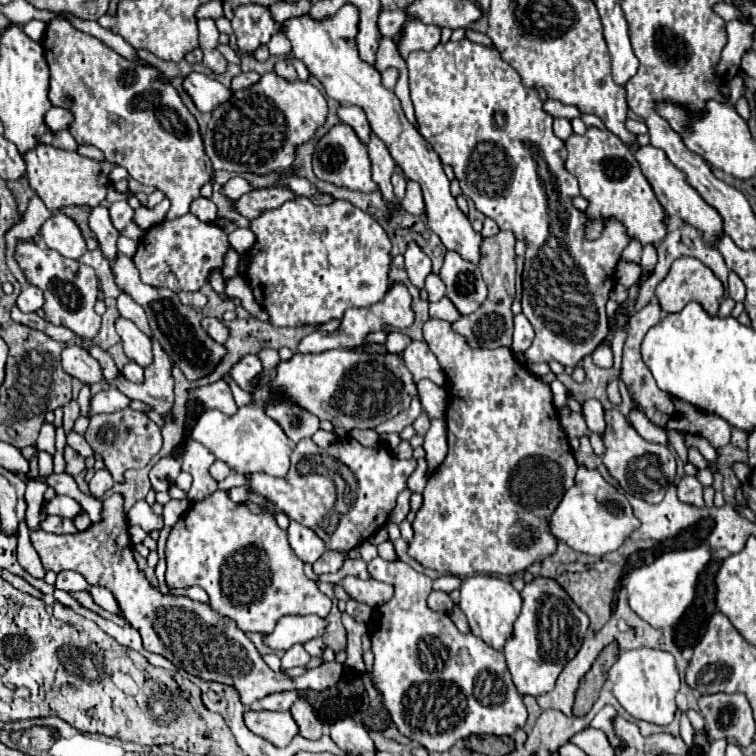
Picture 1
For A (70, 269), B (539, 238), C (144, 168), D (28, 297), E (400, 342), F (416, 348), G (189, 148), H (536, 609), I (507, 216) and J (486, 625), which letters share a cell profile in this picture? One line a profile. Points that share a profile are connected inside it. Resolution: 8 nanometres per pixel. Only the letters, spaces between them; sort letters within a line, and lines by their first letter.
A
B I
C G
D
E
F
H
J

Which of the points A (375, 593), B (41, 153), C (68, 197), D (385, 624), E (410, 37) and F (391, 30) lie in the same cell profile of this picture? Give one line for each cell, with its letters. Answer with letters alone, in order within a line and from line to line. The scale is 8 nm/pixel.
A
B C
D
E
F

